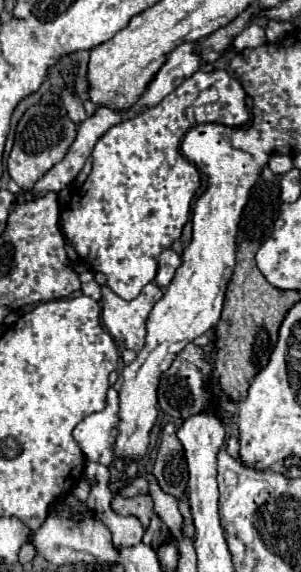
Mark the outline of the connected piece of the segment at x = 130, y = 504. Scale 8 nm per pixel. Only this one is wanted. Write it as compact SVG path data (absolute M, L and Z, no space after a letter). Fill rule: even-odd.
M140 494L140 496L134 496L134 498L116 496L112 500L112 510L116 510L122 516L136 516L140 520L142 528L148 528L152 512L154 512L154 504L152 504L152 498L148 494L146 496Z

